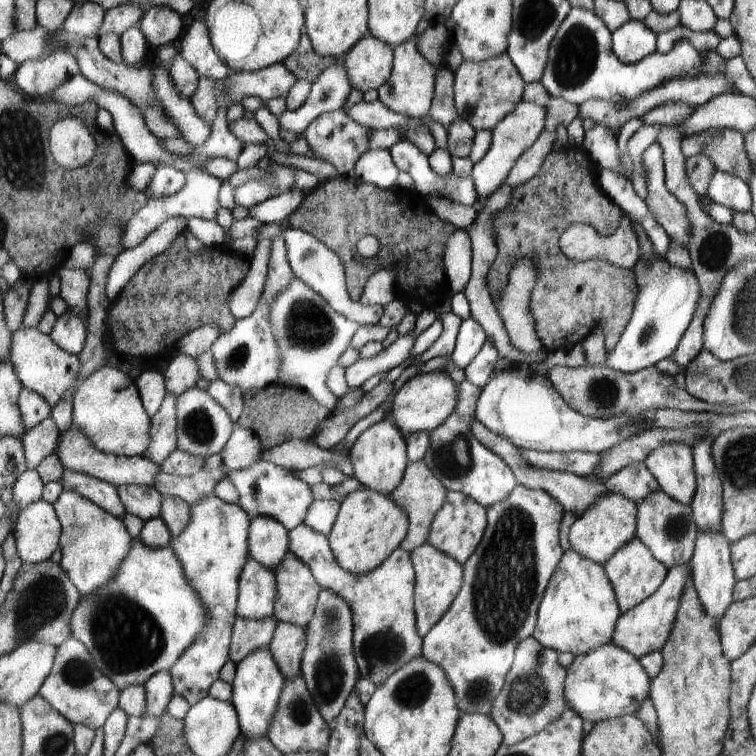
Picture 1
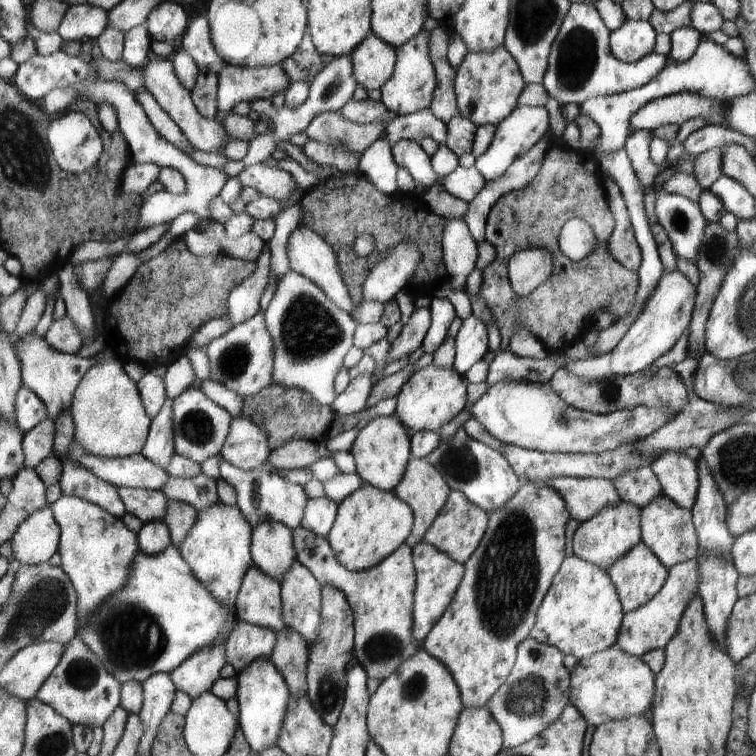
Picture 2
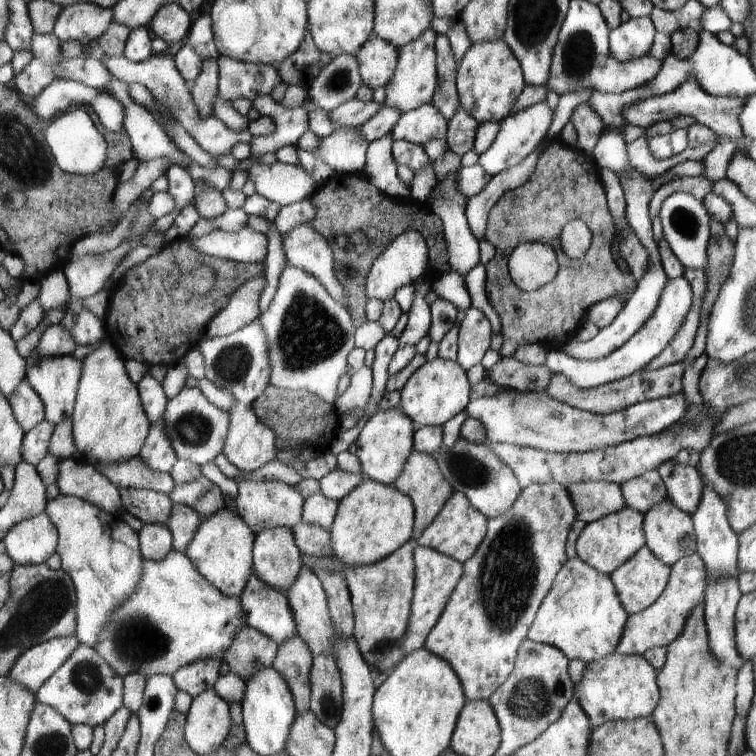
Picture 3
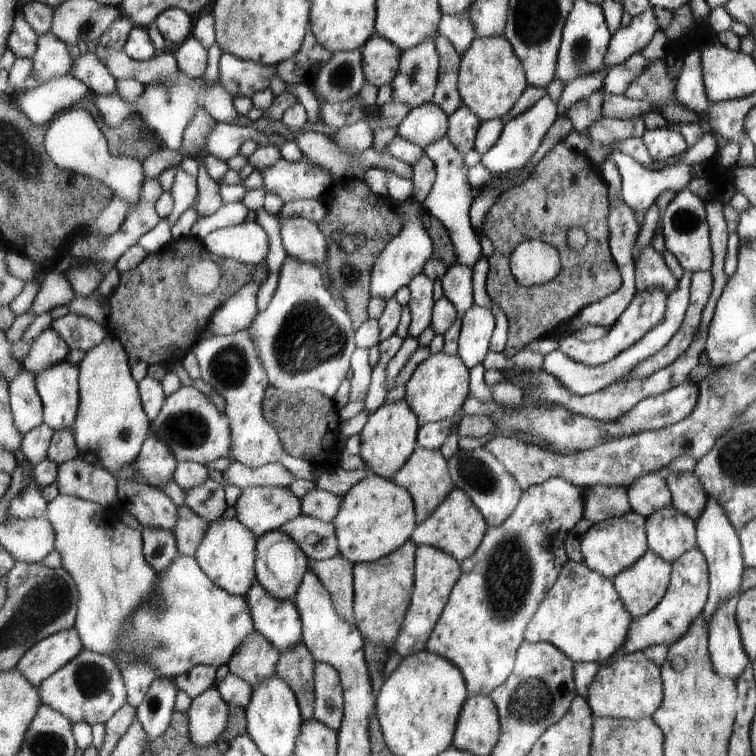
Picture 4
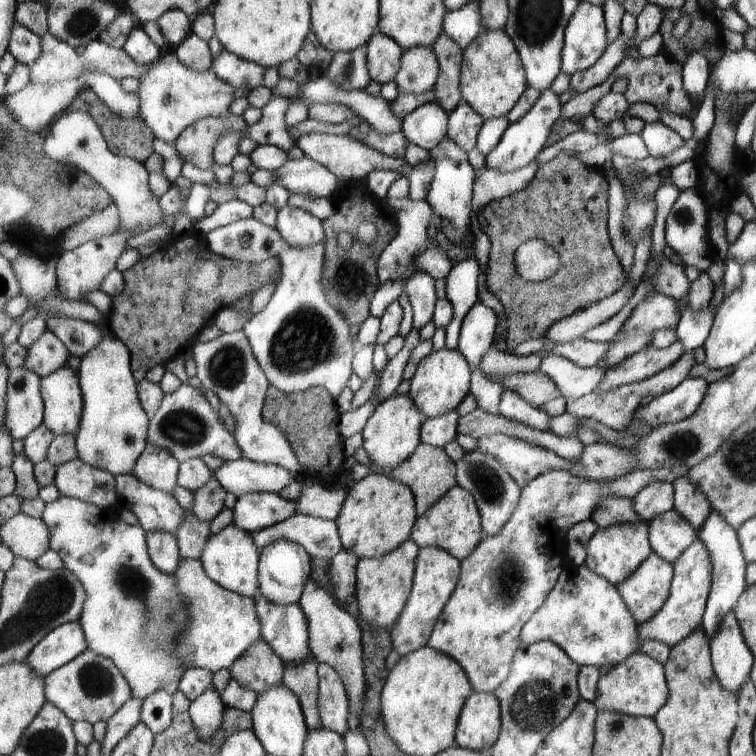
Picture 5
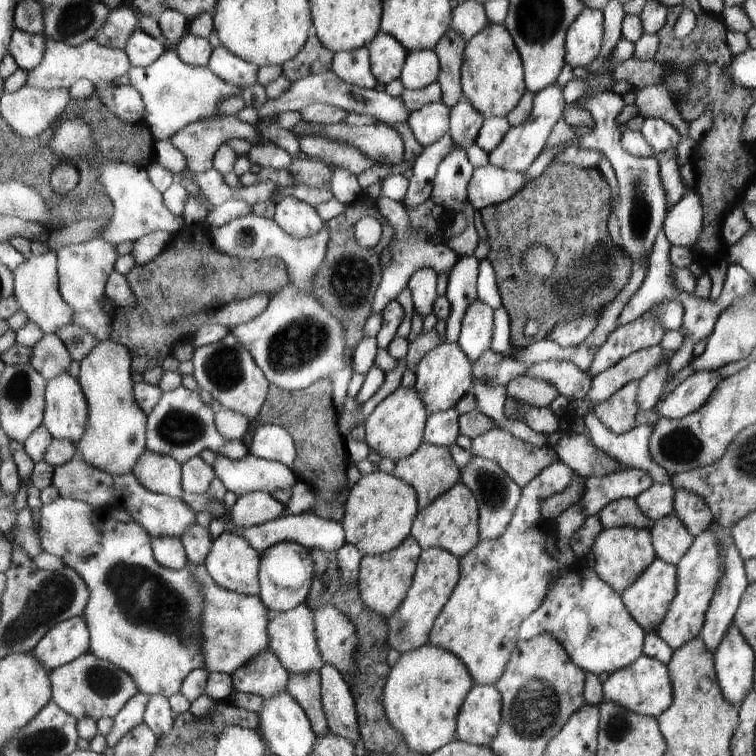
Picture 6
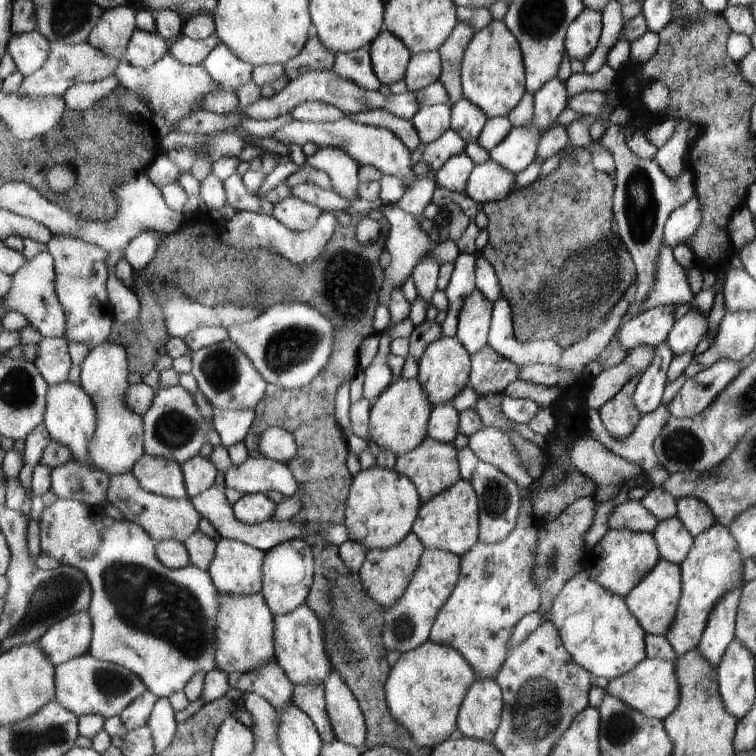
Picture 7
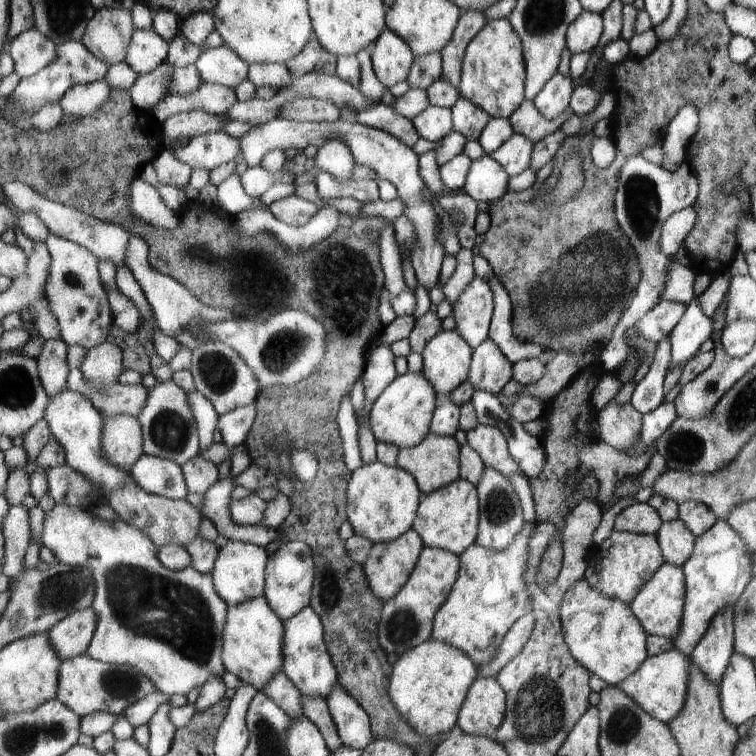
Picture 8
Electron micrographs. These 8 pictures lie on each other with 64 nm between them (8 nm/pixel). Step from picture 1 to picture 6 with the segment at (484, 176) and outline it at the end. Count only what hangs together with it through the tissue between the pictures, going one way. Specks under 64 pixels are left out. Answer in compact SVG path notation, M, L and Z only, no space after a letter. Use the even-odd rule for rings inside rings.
M553 83L553 86L538 92L529 120L523 122L517 128L512 128L507 133L505 140L491 152L490 162L505 170L515 172L528 171L533 161L537 160L541 152L546 148L549 136L553 132L553 124L562 118L563 106L565 106L565 102L563 102L561 90L555 83Z

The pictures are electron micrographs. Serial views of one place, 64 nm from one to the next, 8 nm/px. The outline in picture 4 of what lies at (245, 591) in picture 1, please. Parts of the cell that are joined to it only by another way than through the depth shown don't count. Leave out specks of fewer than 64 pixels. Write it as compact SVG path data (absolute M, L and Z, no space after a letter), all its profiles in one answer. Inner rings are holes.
M258 579L246 597L256 630L271 641L281 654L303 642L304 626L294 601L269 594Z

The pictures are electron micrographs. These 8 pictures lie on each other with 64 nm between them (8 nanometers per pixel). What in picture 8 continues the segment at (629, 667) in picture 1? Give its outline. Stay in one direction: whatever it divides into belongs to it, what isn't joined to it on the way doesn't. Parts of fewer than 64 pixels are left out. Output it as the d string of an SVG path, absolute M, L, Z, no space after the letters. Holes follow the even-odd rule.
M671 649L652 657L646 657L643 662L629 674L625 680L615 684L625 696L633 700L645 714L655 717L659 722L671 722L681 710L685 702L685 686L687 686L687 668L690 659L679 650Z

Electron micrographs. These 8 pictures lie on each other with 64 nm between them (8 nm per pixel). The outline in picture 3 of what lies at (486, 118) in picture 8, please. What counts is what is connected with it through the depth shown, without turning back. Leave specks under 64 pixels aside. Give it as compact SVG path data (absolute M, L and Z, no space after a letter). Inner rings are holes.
M459 109L459 112L448 120L447 144L451 151L460 157L474 150L476 134L482 124L473 118L469 111Z

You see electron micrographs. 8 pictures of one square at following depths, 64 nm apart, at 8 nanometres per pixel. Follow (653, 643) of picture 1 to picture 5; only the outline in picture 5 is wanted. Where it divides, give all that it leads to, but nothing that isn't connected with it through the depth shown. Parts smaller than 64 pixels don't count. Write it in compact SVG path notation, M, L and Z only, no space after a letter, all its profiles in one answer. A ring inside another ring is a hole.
M695 537L691 546L672 563L672 569L673 576L669 586L669 594L667 594L663 606L657 610L657 614L653 614L652 619L649 618L636 626L638 630L637 644L641 644L645 640L655 640L655 642L672 647L687 638L687 634L697 630L701 624L710 588L711 560L709 560L705 546L701 546L699 538Z

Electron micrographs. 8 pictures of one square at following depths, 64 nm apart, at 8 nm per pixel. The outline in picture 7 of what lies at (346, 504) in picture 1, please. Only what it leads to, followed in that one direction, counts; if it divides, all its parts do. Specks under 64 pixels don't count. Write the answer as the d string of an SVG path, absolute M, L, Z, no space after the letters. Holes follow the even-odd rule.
M379 465L371 470L363 468L354 478L348 498L345 526L349 528L349 540L364 543L368 551L389 550L412 533L421 505L420 490L412 478Z

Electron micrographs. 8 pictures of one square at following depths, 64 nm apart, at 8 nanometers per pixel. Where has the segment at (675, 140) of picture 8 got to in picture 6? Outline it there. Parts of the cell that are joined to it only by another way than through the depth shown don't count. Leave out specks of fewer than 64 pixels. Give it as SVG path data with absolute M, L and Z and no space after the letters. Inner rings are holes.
M667 148L653 156L657 158L659 164L659 180L661 180L661 186L665 192L665 200L667 200L665 210L669 212L687 189L681 184L681 178L677 172L679 165L675 162L675 148Z

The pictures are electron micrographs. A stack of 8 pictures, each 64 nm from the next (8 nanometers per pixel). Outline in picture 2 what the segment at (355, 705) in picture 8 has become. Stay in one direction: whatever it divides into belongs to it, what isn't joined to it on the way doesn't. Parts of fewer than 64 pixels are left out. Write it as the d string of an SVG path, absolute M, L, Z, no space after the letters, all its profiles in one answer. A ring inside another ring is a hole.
M334 586L323 589L323 624L317 642L311 646L309 655L308 694L311 704L319 712L321 718L334 727L341 716L348 690L349 662L356 644L355 618L351 603L345 594Z

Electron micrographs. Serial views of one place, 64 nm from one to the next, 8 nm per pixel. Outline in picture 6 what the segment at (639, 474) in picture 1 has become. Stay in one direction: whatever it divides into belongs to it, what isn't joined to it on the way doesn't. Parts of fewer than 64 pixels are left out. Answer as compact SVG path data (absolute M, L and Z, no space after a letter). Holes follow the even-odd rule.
M669 482L665 484L652 483L652 485L634 498L641 514L645 514L652 521L674 514L673 510L674 488Z

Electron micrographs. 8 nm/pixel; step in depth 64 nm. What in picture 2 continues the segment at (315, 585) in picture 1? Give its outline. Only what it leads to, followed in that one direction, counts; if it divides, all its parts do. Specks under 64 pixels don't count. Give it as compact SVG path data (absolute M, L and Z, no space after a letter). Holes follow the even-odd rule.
M299 560L280 583L287 626L303 634L312 646L317 642L323 624L322 584L313 571Z

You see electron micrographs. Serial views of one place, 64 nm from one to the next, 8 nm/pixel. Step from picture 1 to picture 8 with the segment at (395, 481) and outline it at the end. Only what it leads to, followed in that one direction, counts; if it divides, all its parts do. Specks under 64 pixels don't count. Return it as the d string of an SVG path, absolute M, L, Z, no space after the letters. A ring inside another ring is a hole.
M423 371L405 373L397 377L374 402L369 422L378 442L393 444L400 450L421 444L430 433L437 408L437 391Z

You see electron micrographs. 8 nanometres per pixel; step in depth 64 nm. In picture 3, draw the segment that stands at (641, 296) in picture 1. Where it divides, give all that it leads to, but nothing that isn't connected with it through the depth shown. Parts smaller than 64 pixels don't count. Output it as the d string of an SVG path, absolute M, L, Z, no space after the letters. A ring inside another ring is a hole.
M683 275L671 280L666 279L665 286L661 288L657 306L645 318L645 324L641 324L641 328L637 328L637 332L633 332L629 340L625 340L625 344L621 344L609 356L599 360L581 361L569 357L560 349L552 348L546 362L547 368L552 374L563 374L569 382L573 382L573 386L582 387L583 390L631 376L644 369L677 334L677 330L685 320L685 315L691 308L691 297L691 288Z

